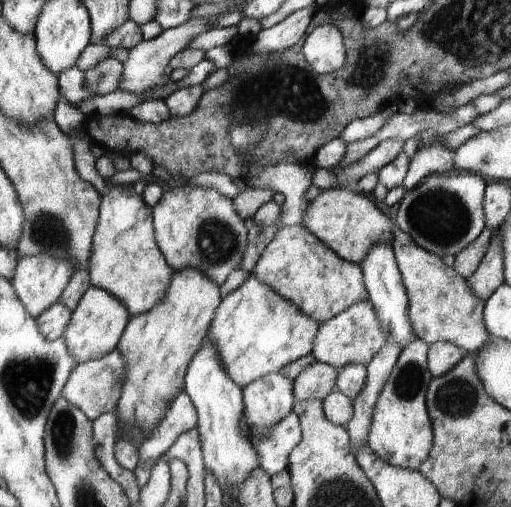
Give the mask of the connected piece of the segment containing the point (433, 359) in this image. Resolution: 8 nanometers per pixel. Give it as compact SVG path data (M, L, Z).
M437 341L428 346L428 369L431 376L435 378L451 372L467 356L465 350L461 350L459 346L451 342Z

